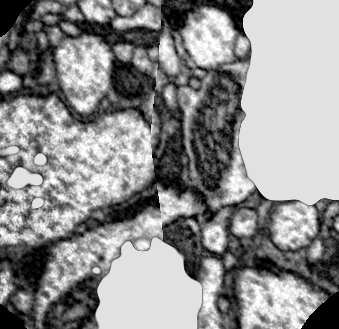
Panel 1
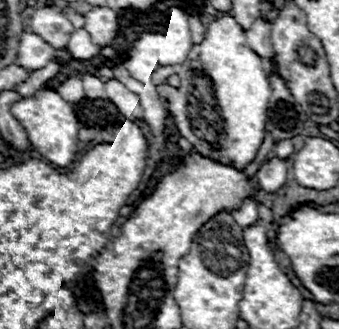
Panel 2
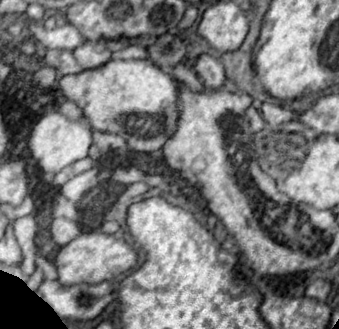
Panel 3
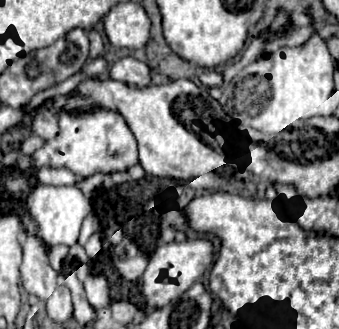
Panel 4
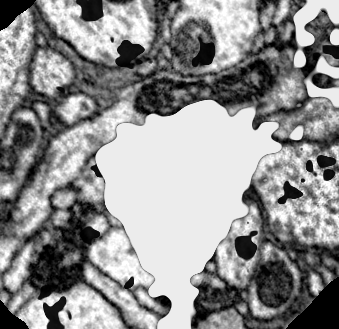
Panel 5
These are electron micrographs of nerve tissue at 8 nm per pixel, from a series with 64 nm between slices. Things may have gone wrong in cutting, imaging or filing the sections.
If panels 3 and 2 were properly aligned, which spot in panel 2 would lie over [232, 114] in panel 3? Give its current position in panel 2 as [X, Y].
[239, 196]

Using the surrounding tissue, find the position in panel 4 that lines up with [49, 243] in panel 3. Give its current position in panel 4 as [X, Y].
[122, 288]

